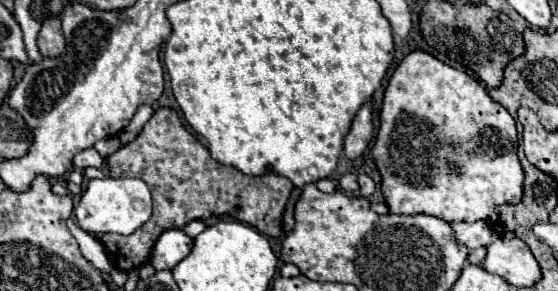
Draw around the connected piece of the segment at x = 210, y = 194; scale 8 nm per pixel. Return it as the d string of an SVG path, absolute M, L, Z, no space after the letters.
M159 108L155 110L155 114L151 116L151 120L143 126L143 130L139 132L139 136L121 146L117 152L113 152L107 158L107 166L109 166L109 176L111 178L141 178L151 194L153 194L153 216L147 224L143 224L139 230L135 230L129 236L115 236L115 234L103 234L99 240L105 246L105 252L109 256L109 260L113 262L115 268L123 270L123 272L131 272L139 266L149 264L151 258L151 250L155 246L155 240L169 228L183 228L189 220L201 220L201 218L213 218L213 216L231 216L233 220L245 222L253 228L257 228L261 234L265 236L281 236L281 216L285 210L285 204L291 196L293 184L279 174L265 174L265 176L245 176L235 168L227 168L221 166L219 162L215 162L209 156L209 150L197 140L195 134L191 134L189 130L185 130L185 126L181 124L177 112L173 108Z

